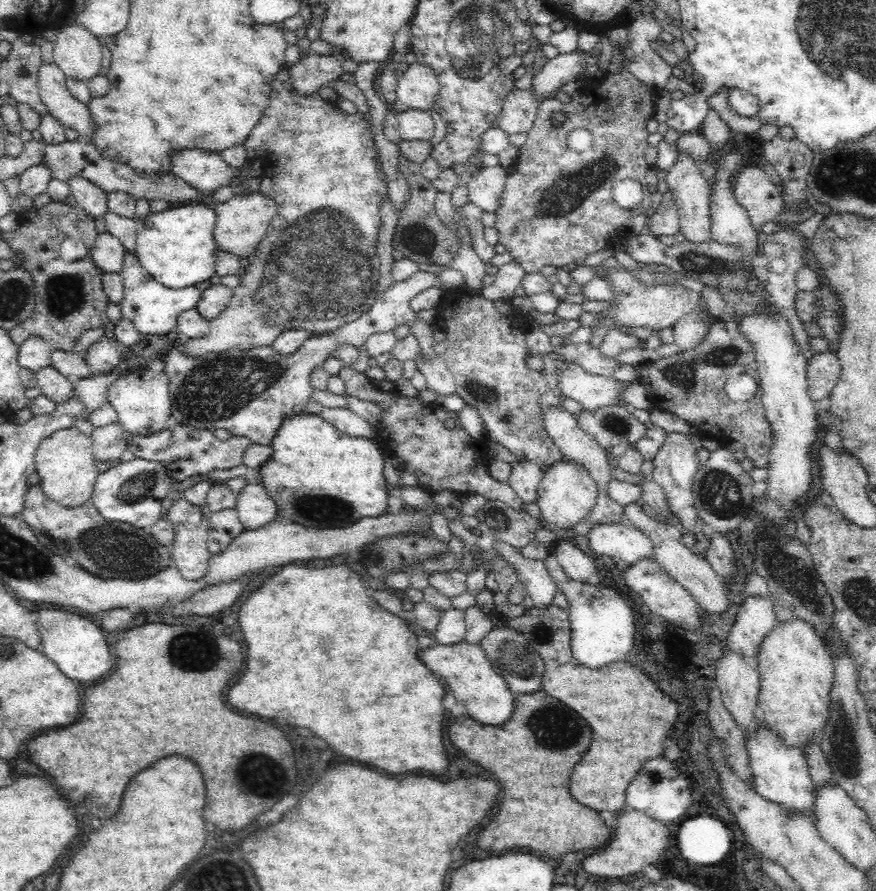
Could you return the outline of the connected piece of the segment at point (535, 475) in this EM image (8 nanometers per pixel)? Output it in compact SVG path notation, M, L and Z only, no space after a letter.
M532 461L516 462L516 464L512 464L507 483L523 502L535 502L536 490L542 480L542 472Z

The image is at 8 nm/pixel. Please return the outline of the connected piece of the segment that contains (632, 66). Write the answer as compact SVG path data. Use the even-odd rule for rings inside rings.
M636 17L627 30L628 68L632 76L664 93L668 78L673 75L670 66L652 48L652 41L659 40L662 31L660 23L652 17Z

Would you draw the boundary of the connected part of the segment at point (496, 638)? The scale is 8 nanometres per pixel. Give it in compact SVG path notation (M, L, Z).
M494 626L490 632L484 634L484 638L478 644L488 657L494 672L502 676L513 695L540 689L541 678L544 674L543 658L527 644L527 639L522 633L508 627Z

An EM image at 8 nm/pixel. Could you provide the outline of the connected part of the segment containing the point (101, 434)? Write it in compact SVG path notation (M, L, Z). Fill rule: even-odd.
M119 422L94 429L91 432L91 441L96 462L126 460L129 456L130 437L129 432L126 432Z

